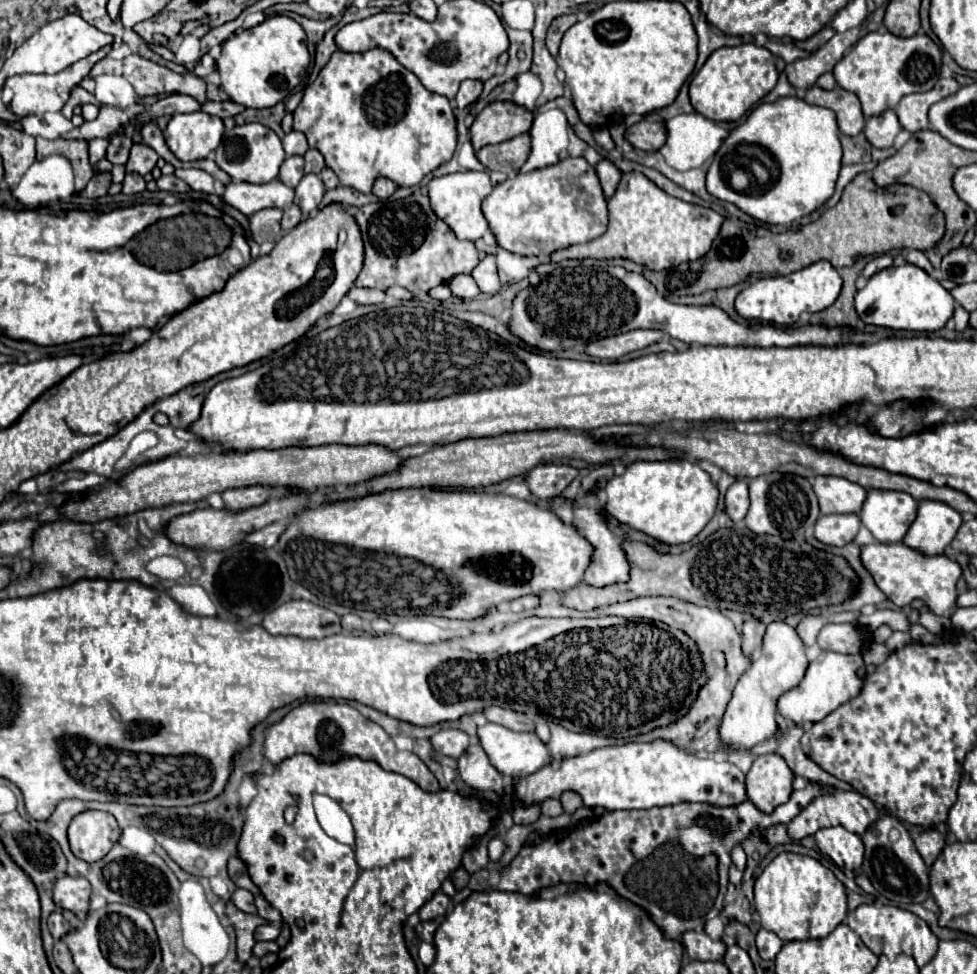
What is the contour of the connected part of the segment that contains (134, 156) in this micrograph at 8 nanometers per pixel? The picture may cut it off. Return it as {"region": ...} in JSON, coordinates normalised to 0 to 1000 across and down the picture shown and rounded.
{"region":[[[139,147],[133,153],[133,163],[129,167],[129,176],[141,178],[141,180],[151,180],[160,171],[160,165],[162,165],[162,159],[156,151]]]}

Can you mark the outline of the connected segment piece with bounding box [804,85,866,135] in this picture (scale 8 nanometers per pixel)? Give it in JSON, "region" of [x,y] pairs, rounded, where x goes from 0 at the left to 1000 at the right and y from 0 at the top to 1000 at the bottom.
{"region":[[[833,87],[827,91],[823,104],[829,108],[839,108],[839,110],[852,112],[858,122],[858,132],[864,139],[878,139],[884,132],[886,124],[884,124],[878,100],[874,95],[864,93],[862,89],[843,93],[837,87]]]}

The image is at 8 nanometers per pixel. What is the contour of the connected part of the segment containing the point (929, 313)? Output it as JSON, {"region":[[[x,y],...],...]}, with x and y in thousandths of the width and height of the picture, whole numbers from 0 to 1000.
{"region":[[[938,272],[909,274],[893,282],[884,297],[876,301],[876,319],[884,332],[909,336],[909,338],[929,338],[929,340],[960,340],[976,321],[976,307],[958,286]]]}

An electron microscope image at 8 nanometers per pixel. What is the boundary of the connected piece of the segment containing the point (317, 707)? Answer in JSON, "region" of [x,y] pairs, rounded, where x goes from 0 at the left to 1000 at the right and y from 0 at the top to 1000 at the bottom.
{"region":[[[344,720],[311,722],[311,724],[303,726],[301,730],[297,730],[285,744],[274,746],[270,775],[278,785],[287,785],[291,779],[301,777],[303,773],[319,775],[330,783],[344,783],[350,779],[350,775],[368,777],[371,781],[383,781],[395,792],[405,792],[405,794],[422,800],[434,812],[446,814],[450,810],[446,798],[442,796],[442,792],[430,777],[426,777],[424,773],[407,771],[403,767],[403,761],[399,759],[399,755],[389,744],[371,736],[356,722],[344,722]]]}

